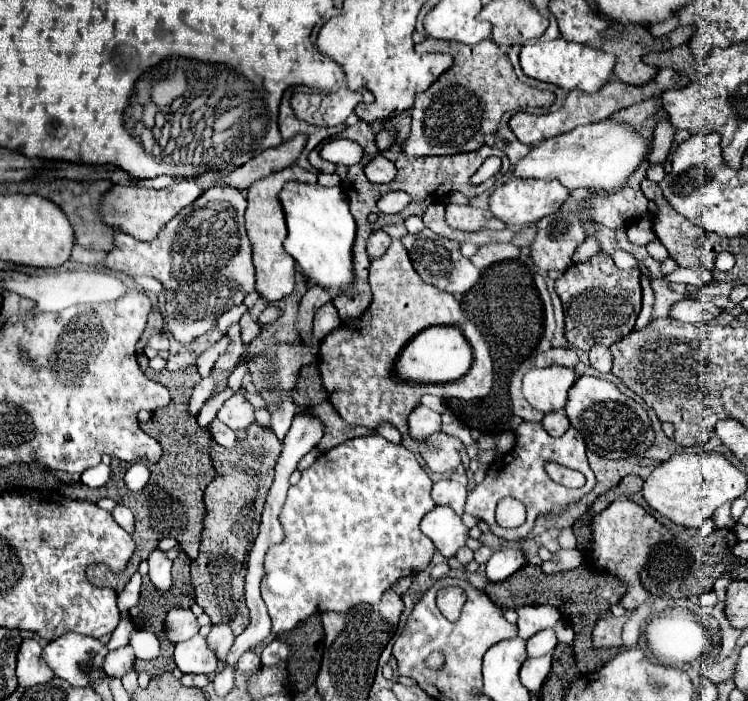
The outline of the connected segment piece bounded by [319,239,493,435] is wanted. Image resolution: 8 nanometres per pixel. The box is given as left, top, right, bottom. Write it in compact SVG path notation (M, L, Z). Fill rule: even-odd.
M393 239L387 253L371 261L369 285L373 301L367 311L349 321L341 321L323 341L319 349L319 373L331 405L351 425L377 429L381 423L391 423L401 435L409 433L407 417L419 405L423 395L457 397L463 401L487 397L493 387L493 361L487 343L483 341L477 327L465 317L461 303L451 293L427 285L413 269L407 251L399 239ZM433 325L455 325L467 337L473 349L473 365L469 373L453 383L401 383L393 377L393 363L397 361L403 347L423 329Z

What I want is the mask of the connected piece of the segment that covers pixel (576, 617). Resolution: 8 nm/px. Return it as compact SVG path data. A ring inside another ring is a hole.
M525 565L523 569L519 569L517 573L513 573L509 579L505 579L501 583L487 583L485 591L491 597L491 601L495 605L499 605L501 609L517 609L521 605L541 605L541 603L553 605L555 609L567 607L569 623L571 623L575 633L572 648L577 667L581 673L591 673L593 669L603 667L615 653L615 649L597 649L595 651L593 643L591 643L591 629L593 629L599 613L617 605L625 593L625 585L607 573L597 575L597 573L589 571L585 565L581 565L581 567L575 567L571 571L547 577L541 571L541 567ZM567 593L569 593L569 597L567 597Z

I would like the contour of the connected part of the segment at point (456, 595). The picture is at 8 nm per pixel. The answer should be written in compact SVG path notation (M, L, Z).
M443 587L437 593L437 607L449 621L457 621L463 601L465 601L465 593L463 589L457 587Z

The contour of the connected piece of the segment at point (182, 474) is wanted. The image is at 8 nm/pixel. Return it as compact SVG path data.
M141 353L137 357L143 373L149 379L159 381L161 385L165 385L167 389L171 389L171 405L157 409L151 415L151 421L147 425L143 425L141 429L151 435L153 439L159 441L159 445L163 447L163 457L159 463L149 465L151 471L151 479L145 485L145 489L141 493L131 493L125 483L123 483L123 475L127 471L127 463L123 461L113 461L113 475L107 481L107 485L99 487L99 489L91 489L81 482L67 483L67 485L59 485L59 493L67 499L85 499L91 503L97 503L101 497L111 497L113 501L129 507L135 515L135 531L133 541L135 541L135 551L125 567L125 571L121 575L109 575L109 569L103 565L93 565L87 571L87 577L93 585L107 585L111 589L115 589L117 593L123 591L123 587L127 585L127 581L131 579L131 575L137 571L137 565L147 559L147 555L157 547L157 543L163 537L173 537L179 541L181 549L195 559L197 557L197 549L199 549L199 541L201 541L201 531L203 531L203 513L205 513L205 505L203 505L203 491L207 487L207 483L211 483L215 479L215 469L211 465L211 457L209 457L209 443L211 437L207 433L207 429L199 429L197 419L191 421L191 417L187 417L187 399L191 395L191 389L195 383L201 381L199 373L195 367L189 367L185 371L177 371L171 373L167 369L163 371L153 371L147 365L147 357Z

